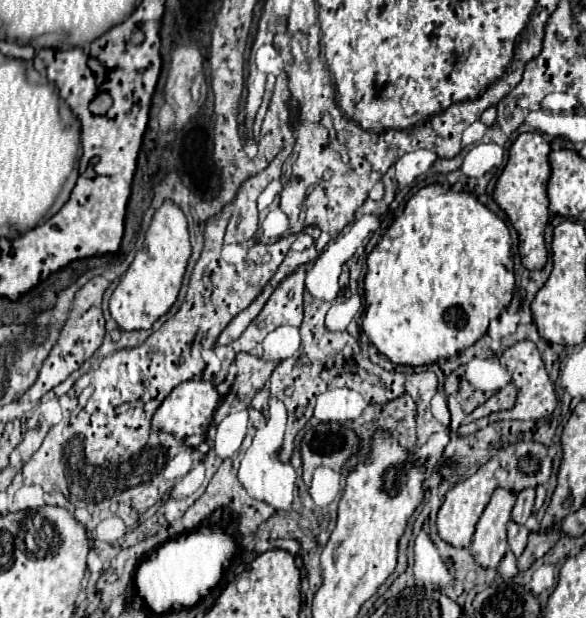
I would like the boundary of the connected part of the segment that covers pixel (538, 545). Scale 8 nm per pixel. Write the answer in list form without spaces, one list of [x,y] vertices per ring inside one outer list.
[[[549,531],[549,533],[545,533],[545,535],[531,533],[531,535],[529,535],[529,543],[527,543],[523,555],[517,559],[519,573],[527,571],[537,559],[541,559],[541,557],[551,549],[551,545],[557,541],[557,537],[559,537],[559,531]]]

